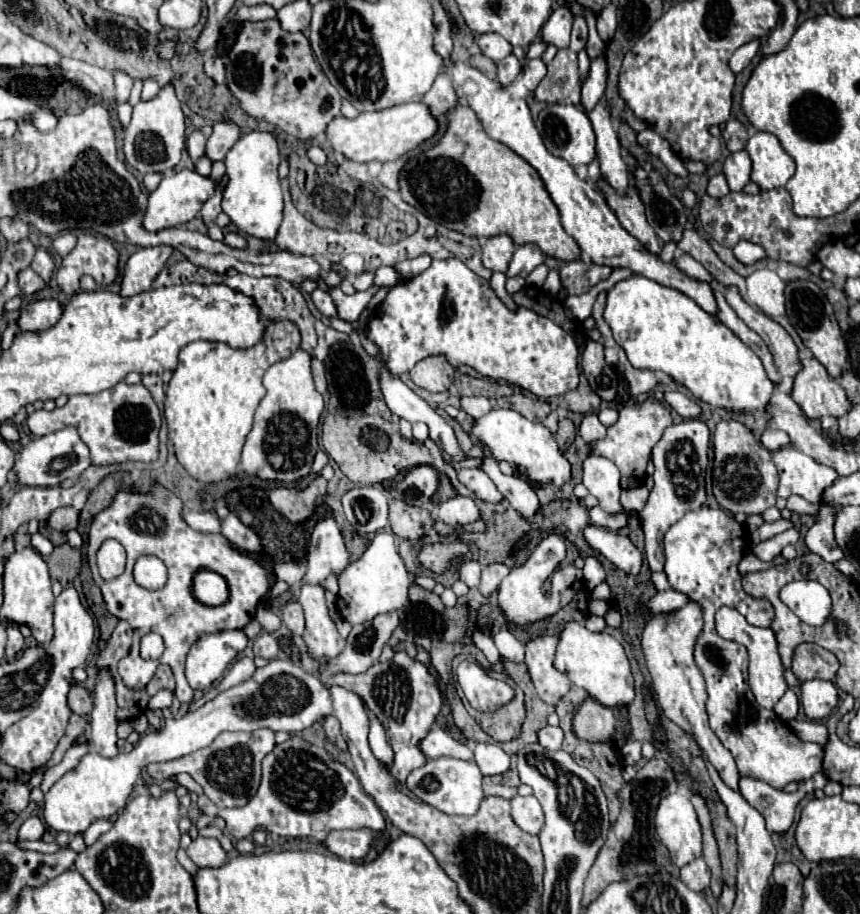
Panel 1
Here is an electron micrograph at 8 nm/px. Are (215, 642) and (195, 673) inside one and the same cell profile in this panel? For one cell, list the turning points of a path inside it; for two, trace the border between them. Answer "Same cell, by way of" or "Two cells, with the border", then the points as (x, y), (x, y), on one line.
Same cell, by way of (205, 673)

